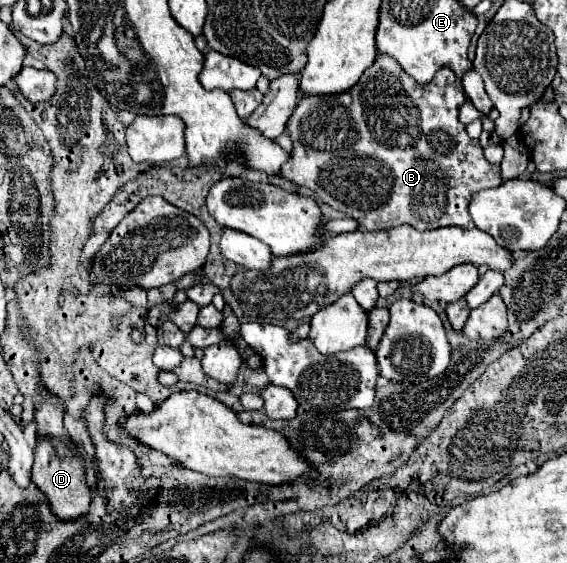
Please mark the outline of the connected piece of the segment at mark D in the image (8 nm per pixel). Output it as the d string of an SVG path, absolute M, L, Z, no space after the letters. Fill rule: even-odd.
M41 439L41 443L37 443L35 447L31 479L47 495L51 509L59 519L75 519L89 511L91 487L87 483L87 467L85 463L81 463L81 459L77 459L77 455L73 455L73 459L57 459L57 455L53 455L53 447L49 447L45 439Z

